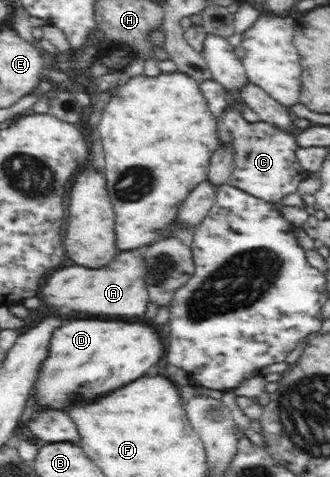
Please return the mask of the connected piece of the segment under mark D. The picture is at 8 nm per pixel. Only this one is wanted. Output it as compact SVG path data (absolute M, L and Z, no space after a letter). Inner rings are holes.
M74 318L53 332L49 358L43 362L43 376L39 378L37 396L41 406L65 408L71 399L92 399L107 394L131 380L149 372L165 354L165 345L154 322L144 318L115 319Z

